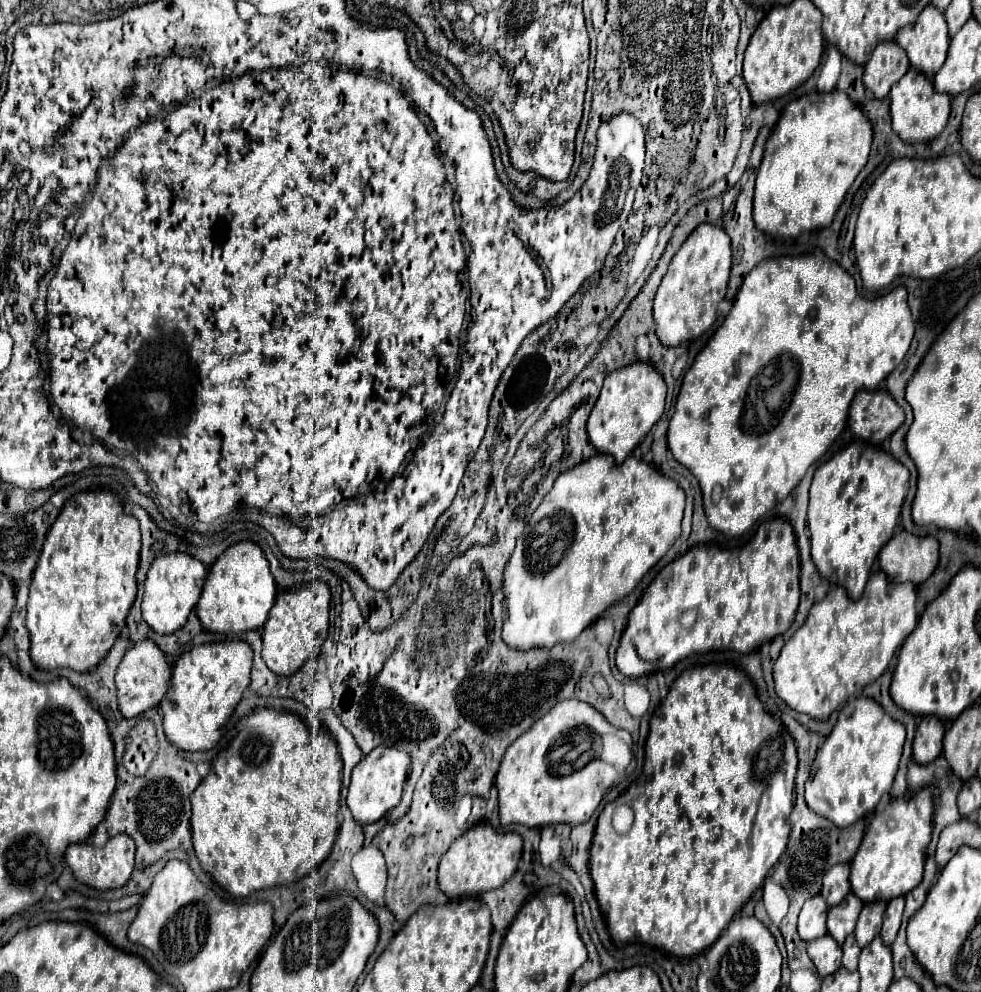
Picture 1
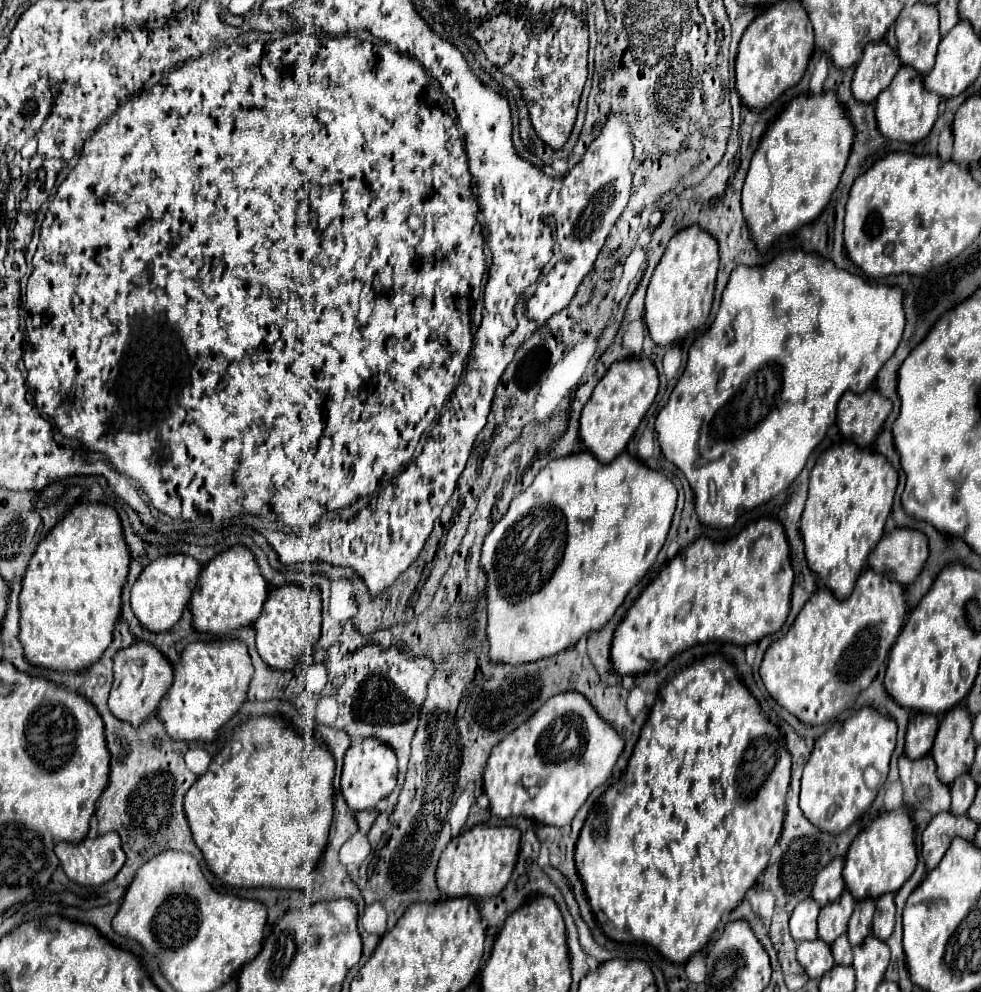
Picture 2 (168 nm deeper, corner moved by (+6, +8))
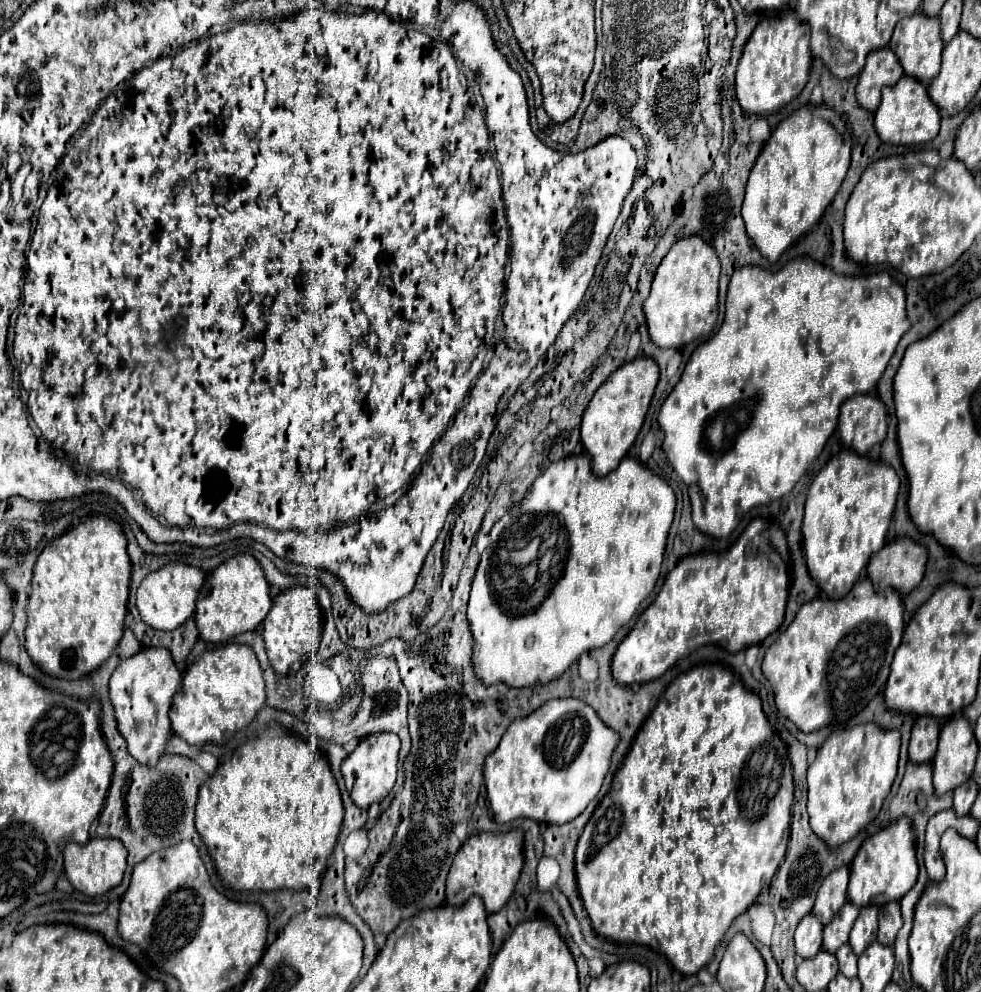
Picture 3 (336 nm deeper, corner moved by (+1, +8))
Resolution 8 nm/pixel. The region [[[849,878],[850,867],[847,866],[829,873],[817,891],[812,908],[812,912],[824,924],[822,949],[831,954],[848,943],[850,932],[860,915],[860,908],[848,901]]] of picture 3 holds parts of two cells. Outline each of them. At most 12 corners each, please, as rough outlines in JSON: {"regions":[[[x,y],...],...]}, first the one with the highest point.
{"regions":[[[850,867],[819,887],[812,912],[824,925],[848,901]],[[845,901],[823,927],[823,951],[848,943],[860,908]]]}

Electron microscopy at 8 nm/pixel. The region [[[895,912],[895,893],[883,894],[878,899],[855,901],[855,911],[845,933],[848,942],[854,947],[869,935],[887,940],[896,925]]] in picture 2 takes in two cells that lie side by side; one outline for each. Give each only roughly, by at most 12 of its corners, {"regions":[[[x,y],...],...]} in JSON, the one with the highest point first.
{"regions":[[[895,893],[875,899],[872,933],[885,941],[896,925]],[[875,899],[855,901],[845,935],[854,947],[872,933]]]}

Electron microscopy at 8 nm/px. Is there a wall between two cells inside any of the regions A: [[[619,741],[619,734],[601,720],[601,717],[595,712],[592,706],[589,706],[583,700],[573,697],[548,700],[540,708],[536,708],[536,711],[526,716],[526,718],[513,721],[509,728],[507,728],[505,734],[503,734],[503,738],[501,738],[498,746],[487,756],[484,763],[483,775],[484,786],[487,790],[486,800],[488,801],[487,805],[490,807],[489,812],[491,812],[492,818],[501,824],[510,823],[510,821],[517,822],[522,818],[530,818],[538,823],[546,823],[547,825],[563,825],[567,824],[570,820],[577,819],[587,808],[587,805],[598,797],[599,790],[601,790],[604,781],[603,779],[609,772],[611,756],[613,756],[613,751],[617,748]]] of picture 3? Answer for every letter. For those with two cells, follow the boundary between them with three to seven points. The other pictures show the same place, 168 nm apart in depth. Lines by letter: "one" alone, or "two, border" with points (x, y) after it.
A: one

